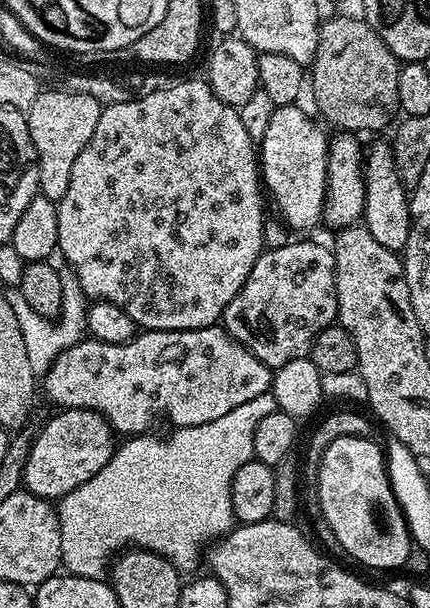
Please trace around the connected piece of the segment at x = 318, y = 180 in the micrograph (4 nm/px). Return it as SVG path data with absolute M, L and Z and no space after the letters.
M292 105L289 107L276 107L275 112L273 113L273 117L269 117L269 126L265 128L265 137L263 140L257 144L257 158L259 161L259 170L261 172L261 183L265 188L266 194L269 196L270 202L271 199L275 202L275 207L279 210L278 218L282 220L284 224L292 232L295 231L307 231L310 227L320 226L321 223L321 212L323 209L323 198L327 195L327 145L329 142L329 135L326 135L325 132L322 131L324 128L320 126L318 122L314 123L313 120L310 119L309 116L306 115L305 112L302 111L302 106Z

